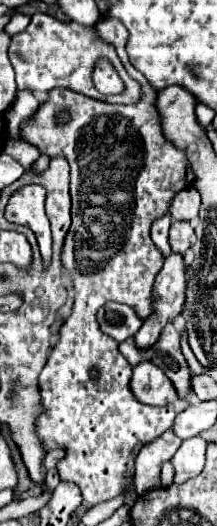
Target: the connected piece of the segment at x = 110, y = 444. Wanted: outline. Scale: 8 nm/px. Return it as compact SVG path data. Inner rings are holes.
M125 62L125 70L129 72L129 76L133 76L133 80L141 84L143 98L139 102L107 104L67 88L55 88L49 92L49 100L39 106L37 118L31 118L31 122L23 126L23 140L39 146L39 150L49 156L65 156L71 166L71 228L61 248L61 264L73 280L75 302L71 316L59 330L59 342L49 352L47 364L39 374L43 412L37 416L35 430L45 452L59 448L65 450L63 460L57 462L59 478L77 484L87 506L95 506L119 496L123 490L125 474L131 470L133 446L137 442L147 444L159 438L165 430L169 430L175 418L173 406L145 406L135 400L129 390L131 364L117 350L117 342L101 332L95 316L105 302L125 302L133 306L143 320L151 314L151 286L155 274L163 266L163 256L151 242L149 230L157 218L169 216L169 206L175 194L193 182L193 168L187 156L181 150L175 150L175 146L169 146L169 142L161 134L159 114L155 110L155 88L151 88L151 84L131 66L131 62ZM63 112L71 116L67 122L59 122L59 116ZM89 200L105 200L105 208L93 206L89 204ZM99 216L107 216L107 222L101 222ZM89 368L99 370L97 380L89 378Z

